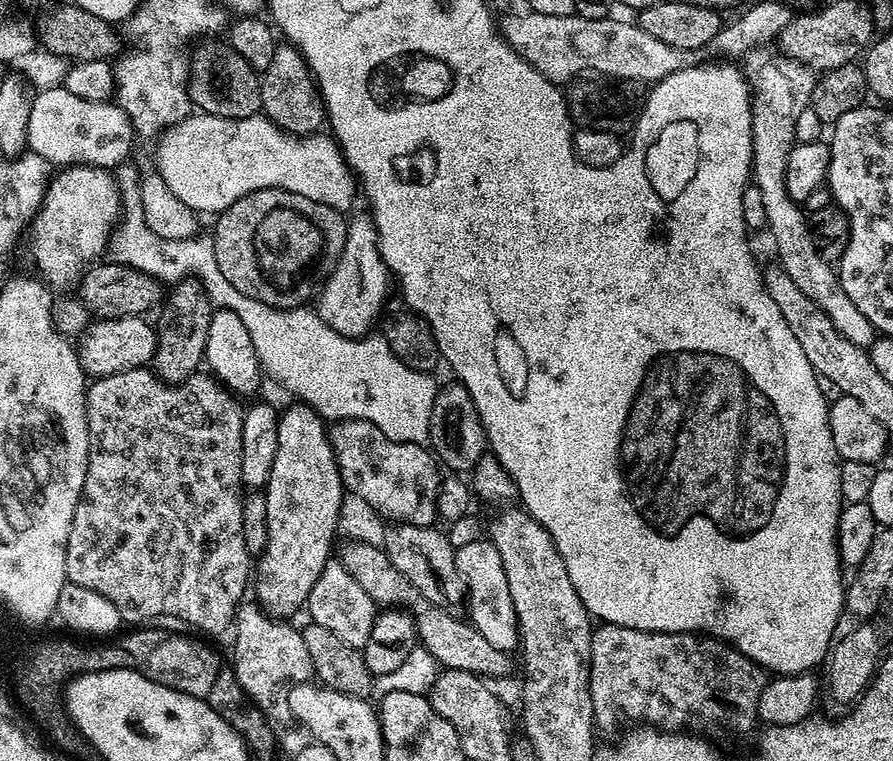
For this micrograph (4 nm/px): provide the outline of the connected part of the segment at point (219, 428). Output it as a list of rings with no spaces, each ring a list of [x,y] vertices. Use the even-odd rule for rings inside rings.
[[[145,366],[126,370],[118,374],[101,376],[93,379],[86,388],[86,422],[88,423],[88,473],[84,479],[84,488],[80,492],[80,501],[76,504],[74,522],[70,522],[70,534],[66,542],[66,562],[64,563],[64,574],[69,584],[86,586],[86,590],[96,590],[102,594],[102,598],[108,598],[110,602],[118,608],[118,614],[125,625],[136,628],[165,628],[168,632],[182,632],[185,634],[203,634],[205,637],[216,636],[219,632],[224,632],[233,627],[236,618],[236,609],[240,607],[245,599],[244,591],[250,588],[250,557],[246,550],[246,542],[242,538],[242,485],[240,475],[242,474],[242,422],[244,421],[245,409],[240,408],[241,401],[233,393],[229,392],[215,376],[211,374],[197,374],[186,378],[180,384],[168,384],[164,380],[159,380],[151,367]]]

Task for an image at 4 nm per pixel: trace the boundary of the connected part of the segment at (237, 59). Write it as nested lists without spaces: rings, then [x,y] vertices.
[[[203,39],[189,59],[188,94],[193,105],[214,117],[246,118],[261,110],[261,84],[259,73],[235,52],[225,41]]]

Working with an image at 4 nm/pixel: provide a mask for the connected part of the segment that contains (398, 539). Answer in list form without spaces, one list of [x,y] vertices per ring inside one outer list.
[[[396,522],[388,527],[392,528],[384,532],[384,553],[398,570],[402,570],[402,574],[406,574],[406,578],[410,578],[414,590],[439,608],[456,610],[459,604],[461,607],[466,600],[466,589],[456,565],[456,549],[450,546],[447,535],[441,529],[439,532],[436,526],[423,528],[417,524]]]

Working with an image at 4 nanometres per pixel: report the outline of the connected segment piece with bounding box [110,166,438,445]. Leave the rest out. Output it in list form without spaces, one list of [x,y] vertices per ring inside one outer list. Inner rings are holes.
[[[121,167],[115,173],[122,201],[122,219],[115,225],[110,241],[111,263],[142,270],[164,286],[171,286],[180,280],[189,278],[199,280],[213,309],[234,310],[234,314],[238,314],[238,318],[245,324],[246,330],[250,333],[250,342],[254,342],[254,350],[256,357],[260,360],[263,375],[267,379],[269,376],[270,379],[277,380],[286,391],[293,392],[296,395],[293,397],[313,408],[321,420],[325,422],[365,420],[378,426],[378,430],[382,430],[382,434],[386,434],[386,438],[391,440],[411,444],[428,444],[430,410],[434,406],[438,387],[437,381],[432,381],[433,377],[429,373],[412,370],[404,365],[395,356],[394,350],[387,344],[384,335],[344,336],[330,327],[320,317],[319,311],[312,309],[311,312],[311,307],[275,308],[266,306],[266,302],[258,302],[258,298],[250,298],[250,294],[242,294],[242,290],[238,290],[222,275],[222,269],[218,267],[218,258],[214,258],[214,246],[211,239],[167,240],[154,234],[154,230],[146,226],[138,172],[128,167]]]

